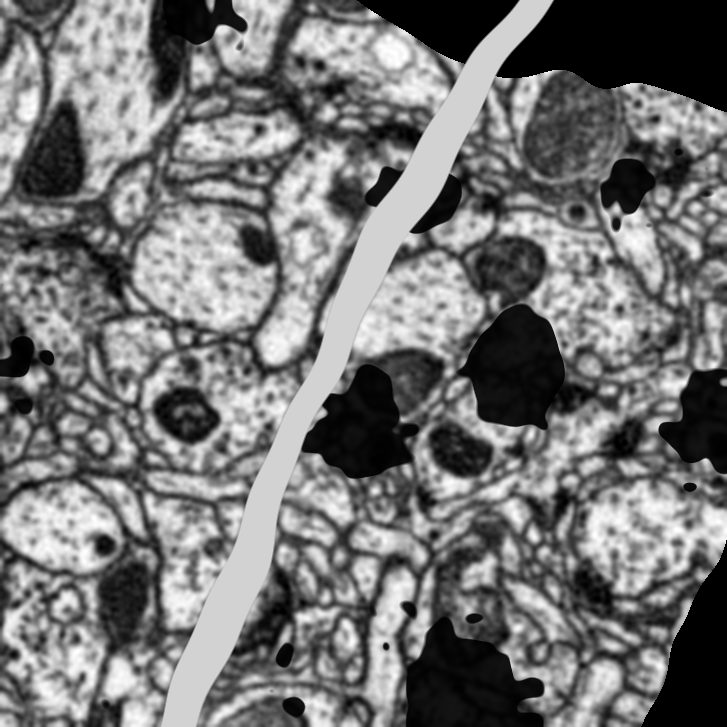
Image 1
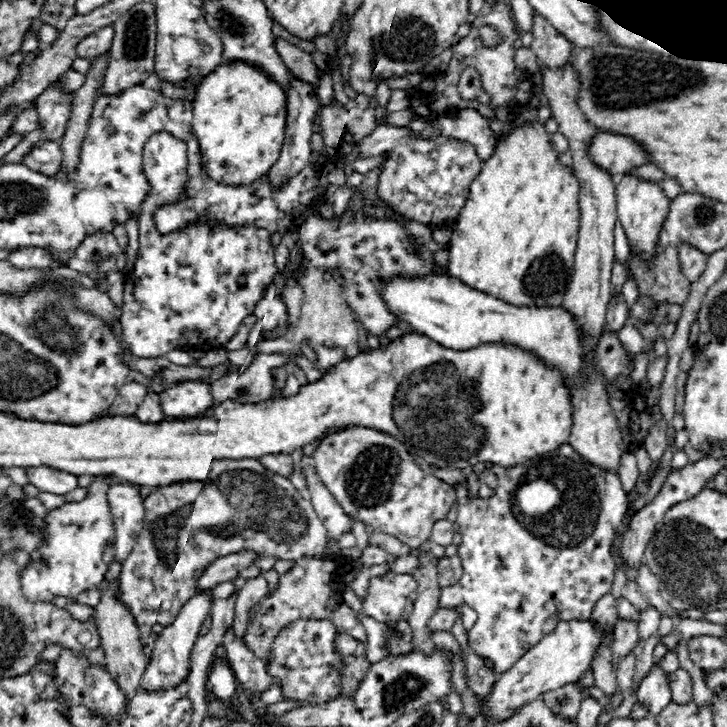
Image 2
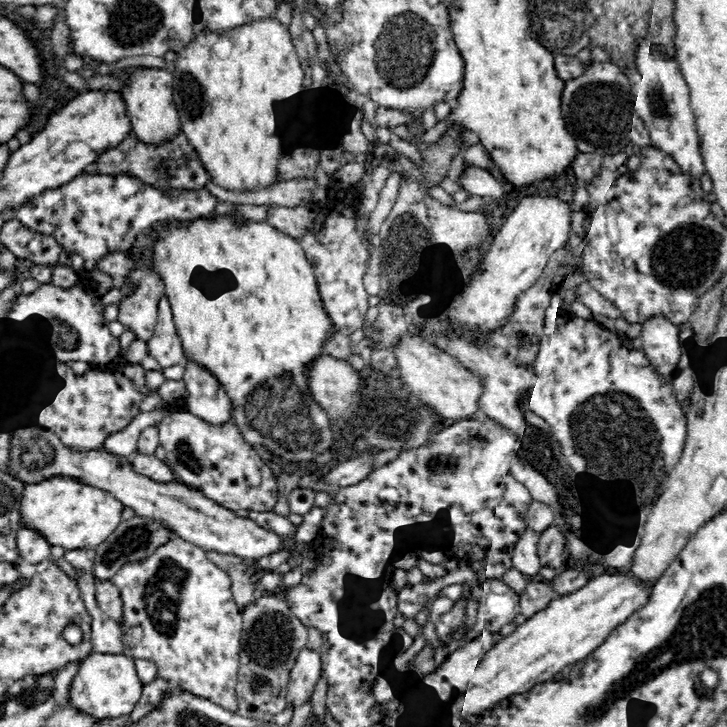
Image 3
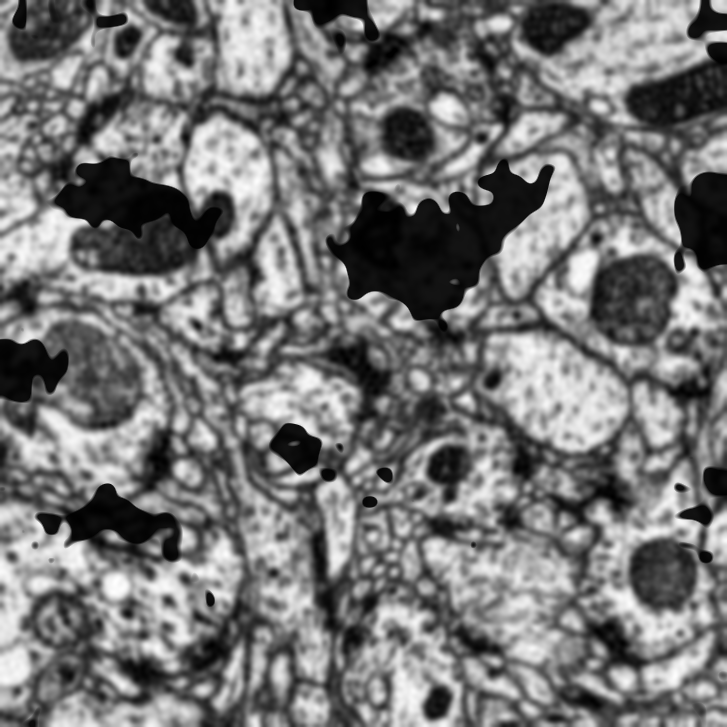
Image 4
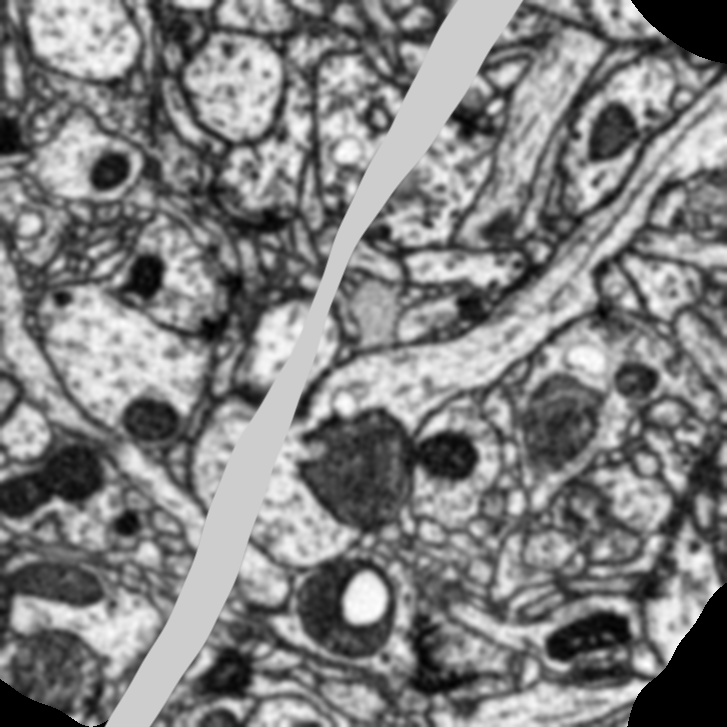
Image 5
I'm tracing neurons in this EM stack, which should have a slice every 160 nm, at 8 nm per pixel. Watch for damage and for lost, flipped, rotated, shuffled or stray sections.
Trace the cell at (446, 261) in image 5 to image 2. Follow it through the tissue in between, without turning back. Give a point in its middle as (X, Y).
(187, 400)

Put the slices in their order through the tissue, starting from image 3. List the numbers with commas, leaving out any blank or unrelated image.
3, 5, 2, 1, 4

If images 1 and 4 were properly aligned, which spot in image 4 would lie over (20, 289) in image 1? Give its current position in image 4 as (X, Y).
(441, 48)

